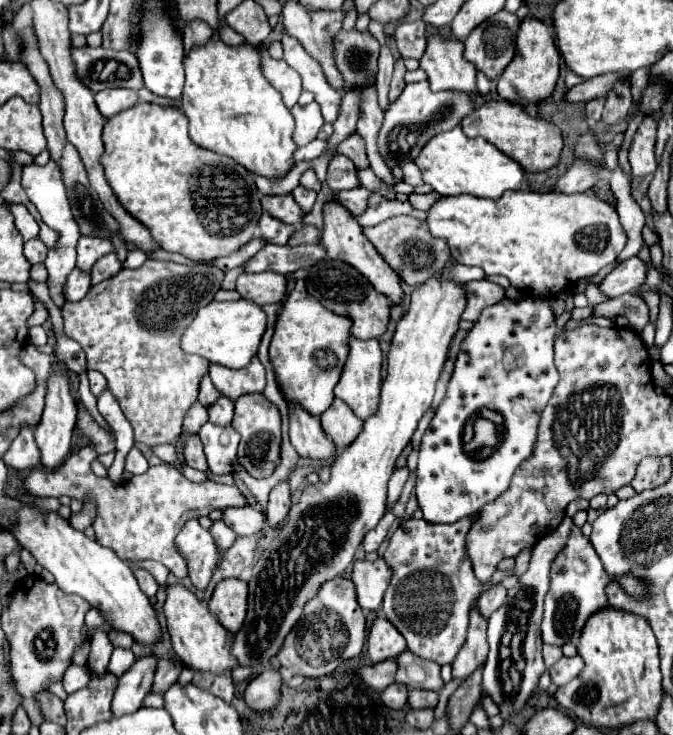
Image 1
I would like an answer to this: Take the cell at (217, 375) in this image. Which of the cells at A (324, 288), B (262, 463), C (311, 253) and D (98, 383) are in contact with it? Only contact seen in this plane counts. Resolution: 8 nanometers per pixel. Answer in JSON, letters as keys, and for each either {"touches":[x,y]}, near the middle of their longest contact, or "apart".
{"A":"apart","B":{"touches":[248,393]},"C":"apart","D":"apart"}

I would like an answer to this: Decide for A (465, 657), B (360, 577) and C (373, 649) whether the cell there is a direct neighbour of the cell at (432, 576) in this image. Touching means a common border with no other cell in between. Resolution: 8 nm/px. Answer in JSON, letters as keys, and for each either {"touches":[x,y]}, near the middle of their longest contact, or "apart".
{"A":{"touches":[466,634]},"B":{"touches":[388,582]},"C":{"touches":[395,627]}}

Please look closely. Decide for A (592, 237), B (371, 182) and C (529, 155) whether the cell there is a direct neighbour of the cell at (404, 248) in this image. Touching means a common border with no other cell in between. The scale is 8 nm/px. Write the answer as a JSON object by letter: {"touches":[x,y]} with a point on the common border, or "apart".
{"A":{"touches":[436,236]},"B":"apart","C":"apart"}

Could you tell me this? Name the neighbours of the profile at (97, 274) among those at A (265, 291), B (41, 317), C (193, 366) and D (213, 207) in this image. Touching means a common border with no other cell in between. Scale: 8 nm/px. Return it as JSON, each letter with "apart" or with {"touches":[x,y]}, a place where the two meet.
{"A":"apart","B":"apart","C":{"touches":[106,279]},"D":"apart"}

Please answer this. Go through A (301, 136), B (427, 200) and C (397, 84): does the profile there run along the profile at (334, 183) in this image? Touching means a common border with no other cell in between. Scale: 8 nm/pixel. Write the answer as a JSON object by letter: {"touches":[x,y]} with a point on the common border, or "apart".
{"A":"apart","B":"apart","C":"apart"}

